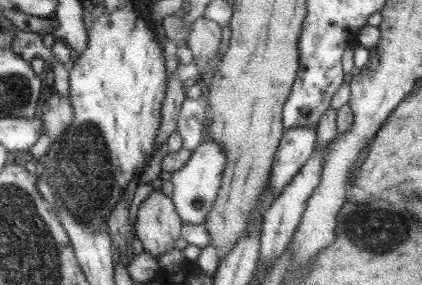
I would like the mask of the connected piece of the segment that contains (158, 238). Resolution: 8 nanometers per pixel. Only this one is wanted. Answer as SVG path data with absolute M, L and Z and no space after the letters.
M153 189L138 207L134 222L134 237L141 242L142 251L157 259L175 249L179 229L181 221L173 200Z

